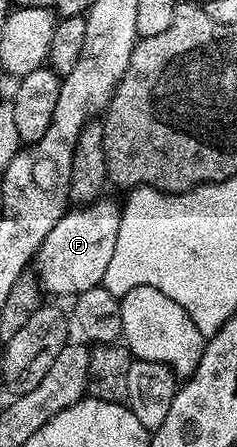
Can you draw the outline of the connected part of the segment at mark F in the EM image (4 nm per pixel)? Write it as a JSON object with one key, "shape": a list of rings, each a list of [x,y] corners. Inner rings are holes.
{"shape":[[[101,197],[86,206],[75,206],[52,225],[52,233],[44,237],[36,256],[36,278],[45,294],[70,295],[80,293],[101,284],[112,252],[116,249],[116,236],[120,233],[122,207],[108,197]]]}

